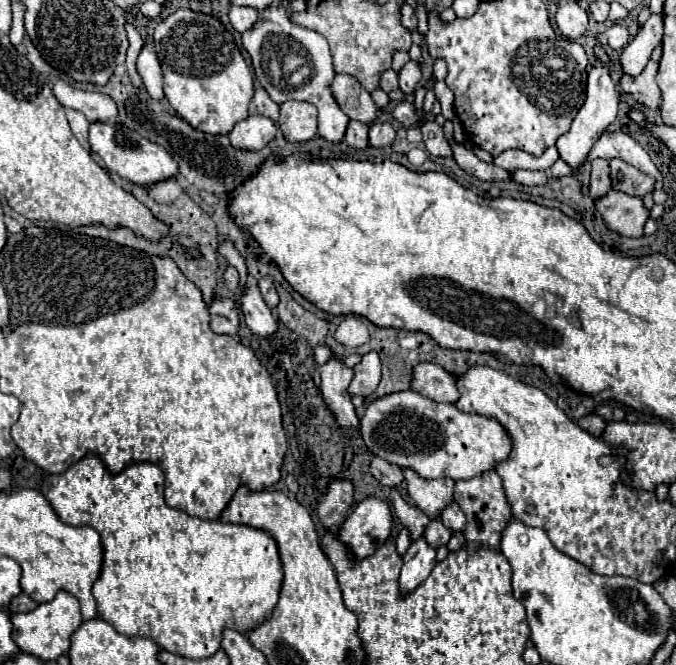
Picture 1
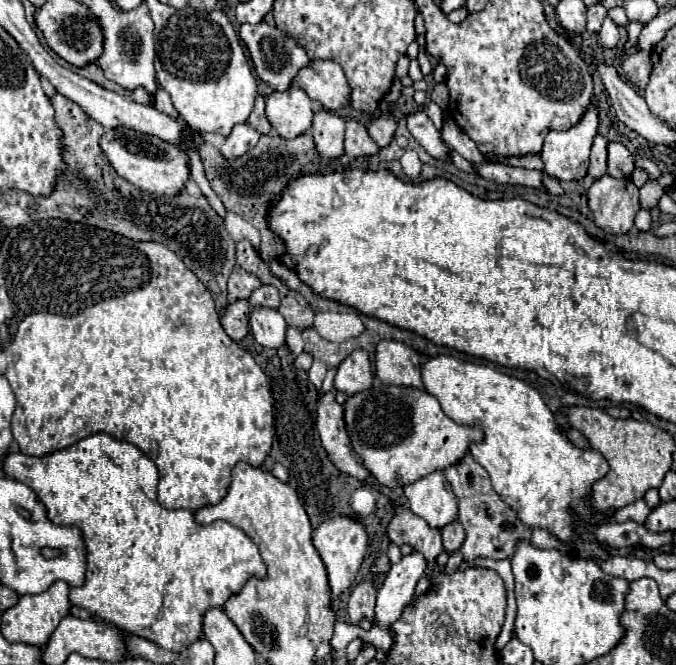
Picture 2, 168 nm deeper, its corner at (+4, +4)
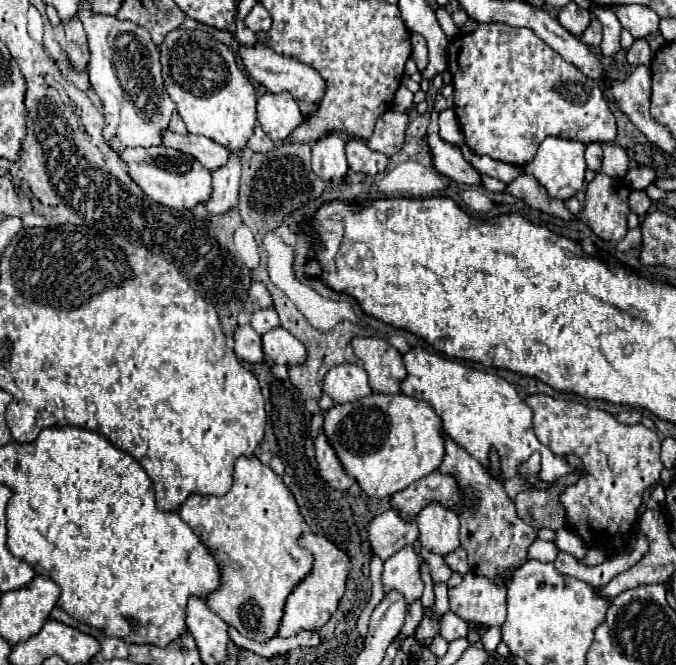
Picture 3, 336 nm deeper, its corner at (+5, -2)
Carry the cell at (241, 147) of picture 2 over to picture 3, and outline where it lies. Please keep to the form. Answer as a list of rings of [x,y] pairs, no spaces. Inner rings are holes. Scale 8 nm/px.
[[[231,153],[229,163],[213,173],[213,195],[205,203],[211,215],[225,215],[239,203],[239,179],[241,179],[241,157]]]

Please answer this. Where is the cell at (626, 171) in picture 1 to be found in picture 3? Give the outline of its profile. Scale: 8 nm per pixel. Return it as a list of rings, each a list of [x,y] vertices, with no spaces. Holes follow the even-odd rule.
[[[603,145],[603,161],[601,161],[601,173],[613,177],[613,179],[623,179],[627,173],[627,153],[625,149],[617,145]]]

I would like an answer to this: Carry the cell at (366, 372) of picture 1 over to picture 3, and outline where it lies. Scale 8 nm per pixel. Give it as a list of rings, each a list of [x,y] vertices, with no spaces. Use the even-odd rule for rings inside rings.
[[[337,365],[327,371],[323,379],[323,393],[333,399],[333,403],[353,403],[371,395],[367,385],[367,373],[357,365]]]

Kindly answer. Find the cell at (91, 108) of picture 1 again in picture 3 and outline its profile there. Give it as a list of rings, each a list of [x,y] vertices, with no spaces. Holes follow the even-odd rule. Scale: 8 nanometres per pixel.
[[[165,131],[163,133],[163,145],[165,147],[173,147],[179,149],[187,155],[193,155],[197,161],[201,161],[207,169],[215,171],[219,167],[223,167],[223,163],[227,163],[231,151],[203,135],[177,135],[173,131]]]

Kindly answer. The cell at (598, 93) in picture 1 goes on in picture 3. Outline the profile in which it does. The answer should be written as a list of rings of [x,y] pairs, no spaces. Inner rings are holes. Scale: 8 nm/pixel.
[[[547,137],[539,149],[537,149],[537,155],[535,159],[525,165],[525,173],[527,175],[533,175],[539,185],[543,185],[547,189],[547,193],[555,199],[569,199],[573,197],[577,191],[583,189],[583,183],[585,183],[585,157],[583,157],[583,151],[585,151],[585,145],[579,143],[579,141],[569,141],[569,139],[559,139],[559,137]]]

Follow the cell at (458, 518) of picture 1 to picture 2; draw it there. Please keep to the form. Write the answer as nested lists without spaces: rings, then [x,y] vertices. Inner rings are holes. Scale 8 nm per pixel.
[[[452,521],[446,527],[442,527],[442,539],[444,539],[444,549],[448,553],[454,553],[460,549],[462,541],[464,541],[464,527],[460,525],[460,521]]]

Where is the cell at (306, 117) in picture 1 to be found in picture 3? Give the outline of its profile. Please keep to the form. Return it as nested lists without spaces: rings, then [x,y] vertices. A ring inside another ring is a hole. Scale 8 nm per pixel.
[[[265,93],[257,99],[257,121],[273,141],[285,141],[303,123],[303,113],[291,93]]]

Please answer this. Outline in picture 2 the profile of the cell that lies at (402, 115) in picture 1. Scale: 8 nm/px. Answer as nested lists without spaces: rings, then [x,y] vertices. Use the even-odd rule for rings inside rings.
[[[418,109],[408,115],[408,131],[414,135],[414,139],[436,159],[448,161],[448,147],[444,145],[440,131],[432,125],[426,111]]]

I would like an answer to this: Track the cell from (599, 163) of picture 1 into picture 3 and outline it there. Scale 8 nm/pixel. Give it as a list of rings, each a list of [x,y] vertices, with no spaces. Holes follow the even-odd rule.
[[[589,143],[585,147],[585,163],[587,163],[587,169],[599,171],[601,169],[601,157],[603,157],[601,143]]]

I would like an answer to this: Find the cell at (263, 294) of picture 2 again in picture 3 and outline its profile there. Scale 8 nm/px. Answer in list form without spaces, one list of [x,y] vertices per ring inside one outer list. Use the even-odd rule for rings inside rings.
[[[259,309],[253,313],[253,321],[251,321],[251,327],[255,327],[255,331],[259,335],[279,327],[279,317],[275,313],[275,309]]]

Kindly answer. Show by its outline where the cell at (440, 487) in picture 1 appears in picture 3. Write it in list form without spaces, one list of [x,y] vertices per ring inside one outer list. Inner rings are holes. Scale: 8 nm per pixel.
[[[431,503],[417,515],[419,541],[437,555],[447,555],[459,547],[459,517],[455,511]]]

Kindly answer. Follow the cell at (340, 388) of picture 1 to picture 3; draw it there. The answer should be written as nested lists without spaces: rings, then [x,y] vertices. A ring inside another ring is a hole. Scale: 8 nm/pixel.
[[[319,431],[319,437],[317,437],[317,445],[315,447],[317,447],[315,453],[317,453],[319,475],[323,475],[323,479],[327,479],[327,483],[331,483],[331,487],[341,489],[341,491],[347,491],[355,483],[355,479],[351,479],[343,471],[337,455],[331,449],[331,445],[327,443],[327,437],[323,435],[323,431]]]

